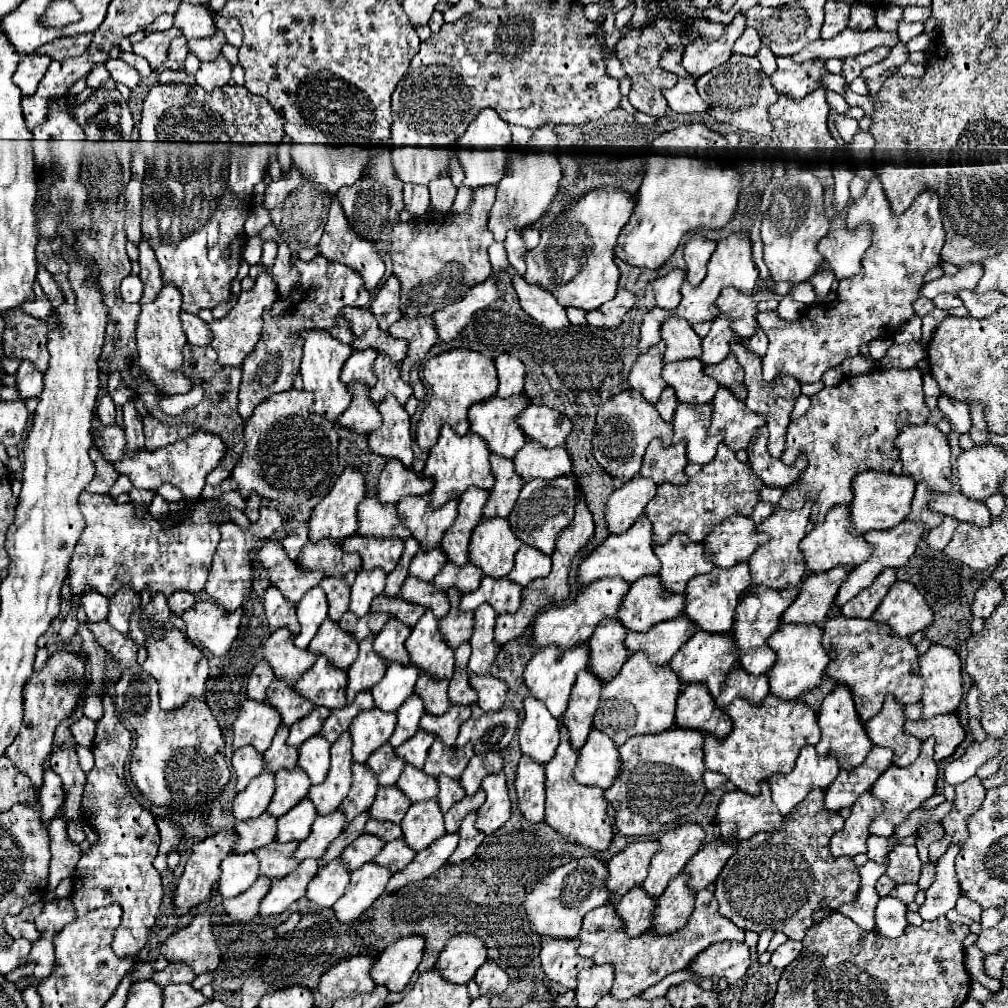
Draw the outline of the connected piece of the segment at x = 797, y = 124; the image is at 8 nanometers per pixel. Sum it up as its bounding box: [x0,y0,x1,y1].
[769,90,837,150]

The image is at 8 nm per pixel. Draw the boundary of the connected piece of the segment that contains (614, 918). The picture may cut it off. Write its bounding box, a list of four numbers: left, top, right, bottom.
[577,888,745,1000]

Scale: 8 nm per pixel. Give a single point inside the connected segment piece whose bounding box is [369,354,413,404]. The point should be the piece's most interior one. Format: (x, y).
(388, 376)

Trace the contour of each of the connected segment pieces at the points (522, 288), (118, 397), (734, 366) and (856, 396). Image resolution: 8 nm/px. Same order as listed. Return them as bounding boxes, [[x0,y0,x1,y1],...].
[[513,274,569,330],[107,374,135,406],[705,354,747,400],[775,368,929,522]]

